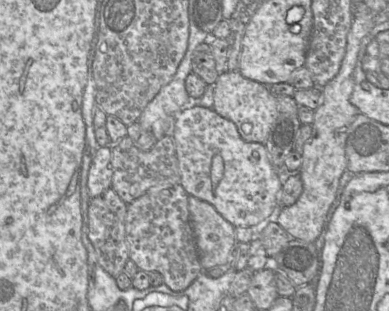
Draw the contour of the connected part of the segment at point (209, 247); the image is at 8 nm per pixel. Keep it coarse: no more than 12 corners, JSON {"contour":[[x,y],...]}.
{"contour":[[191,195],[188,209],[203,271],[227,266],[235,227]]}

